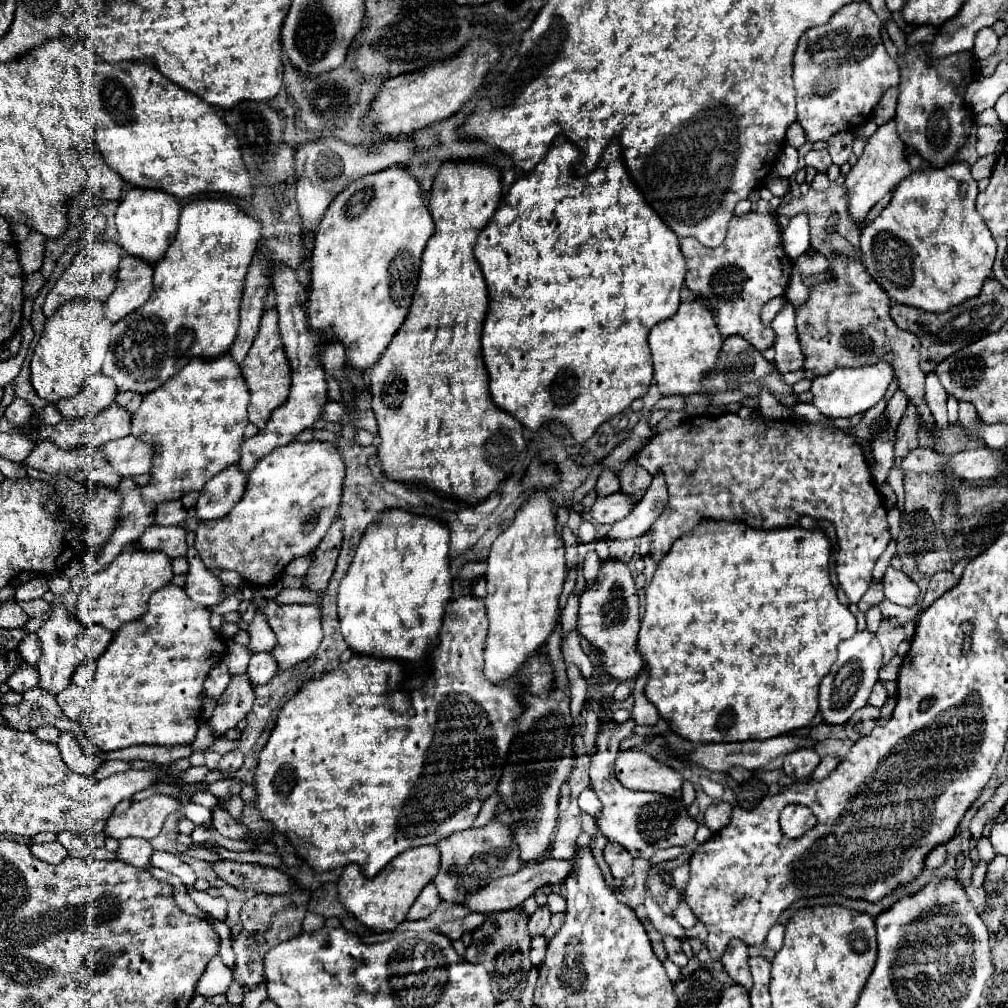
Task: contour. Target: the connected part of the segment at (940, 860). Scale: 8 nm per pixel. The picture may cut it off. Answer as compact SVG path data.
M940 844L940 846L936 846L936 848L926 856L926 860L924 860L924 868L934 870L934 868L938 868L938 866L944 864L944 858L946 858L946 848Z

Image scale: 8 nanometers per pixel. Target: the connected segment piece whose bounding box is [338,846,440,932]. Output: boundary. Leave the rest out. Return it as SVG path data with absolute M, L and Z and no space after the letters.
M422 846L422 848L406 850L400 856L396 856L386 868L382 868L382 872L378 872L374 878L366 878L356 864L350 864L344 868L338 880L340 902L346 906L350 914L354 914L370 930L376 932L394 930L400 922L404 922L406 912L414 904L422 888L434 880L438 868L440 868L438 846Z

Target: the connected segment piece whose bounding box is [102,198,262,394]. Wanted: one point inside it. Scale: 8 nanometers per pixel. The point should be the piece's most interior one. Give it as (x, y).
(198, 285)

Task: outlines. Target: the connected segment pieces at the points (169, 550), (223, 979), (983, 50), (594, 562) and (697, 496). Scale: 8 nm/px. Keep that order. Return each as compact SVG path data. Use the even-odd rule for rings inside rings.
M152 524L146 528L146 532L140 536L140 546L146 550L160 550L168 554L170 558L186 556L188 544L186 544L186 532L180 526L158 526Z
M216 956L206 966L206 970L196 986L196 994L202 994L206 998L226 994L230 984L232 984L232 970L220 960L220 956Z
M982 28L978 34L976 34L976 42L974 42L974 48L972 48L972 54L978 58L978 60L984 60L988 56L994 56L998 50L998 36L992 28Z
M588 552L584 562L582 562L582 572L584 572L584 580L586 580L586 588L592 588L596 582L600 570L600 558L596 552Z
M710 414L688 418L680 426L654 436L640 452L638 464L650 474L662 470L668 482L668 506L650 528L650 554L656 562L670 550L672 542L682 534L688 534L700 520L744 520L752 528L784 528L798 522L800 514L808 514L818 520L830 520L836 528L840 556L838 556L838 582L844 588L850 602L858 602L868 590L872 570L880 554L890 542L886 506L874 488L870 466L854 438L836 430L830 432L822 424L810 424L798 428L792 420L740 418L738 414L724 414L712 418Z

